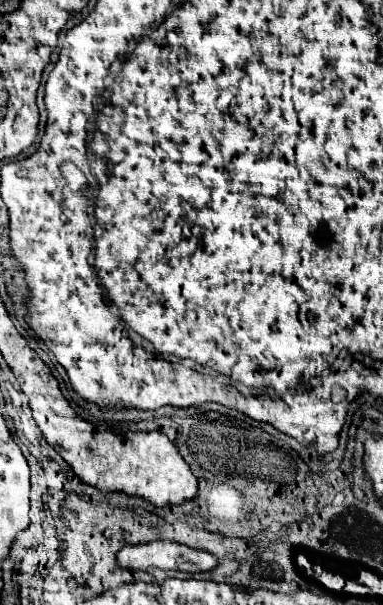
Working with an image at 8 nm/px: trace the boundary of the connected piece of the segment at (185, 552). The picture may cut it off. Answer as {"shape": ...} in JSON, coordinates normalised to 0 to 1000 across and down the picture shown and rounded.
{"shape":[[[394,894],[358,901],[321,901],[305,911],[300,931],[326,940],[467,940],[467,944],[551,944],[567,924],[540,911],[509,911],[488,901],[446,894]]]}

